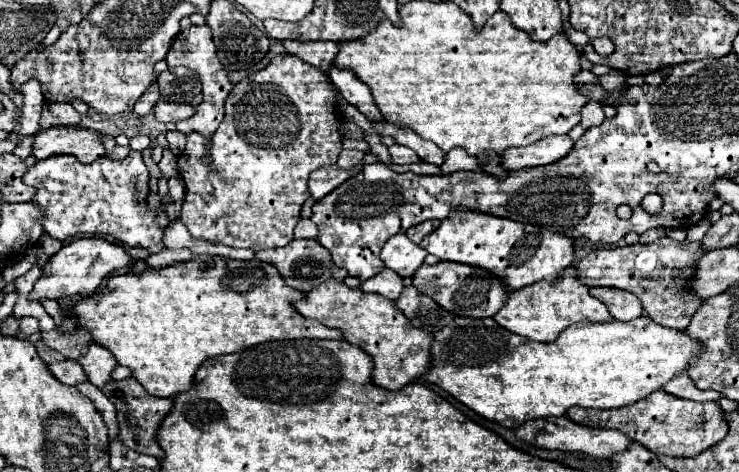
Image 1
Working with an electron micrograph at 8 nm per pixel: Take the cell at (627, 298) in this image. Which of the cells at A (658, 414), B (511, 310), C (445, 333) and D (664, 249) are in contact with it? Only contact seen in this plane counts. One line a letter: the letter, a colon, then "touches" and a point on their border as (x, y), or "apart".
A: apart
B: touches (601, 302)
C: touches (627, 321)
D: touches (623, 289)

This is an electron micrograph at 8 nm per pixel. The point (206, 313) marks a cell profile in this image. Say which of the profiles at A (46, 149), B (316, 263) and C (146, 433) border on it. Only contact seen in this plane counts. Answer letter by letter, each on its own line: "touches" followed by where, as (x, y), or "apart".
A: apart
B: touches (280, 275)
C: touches (147, 391)

